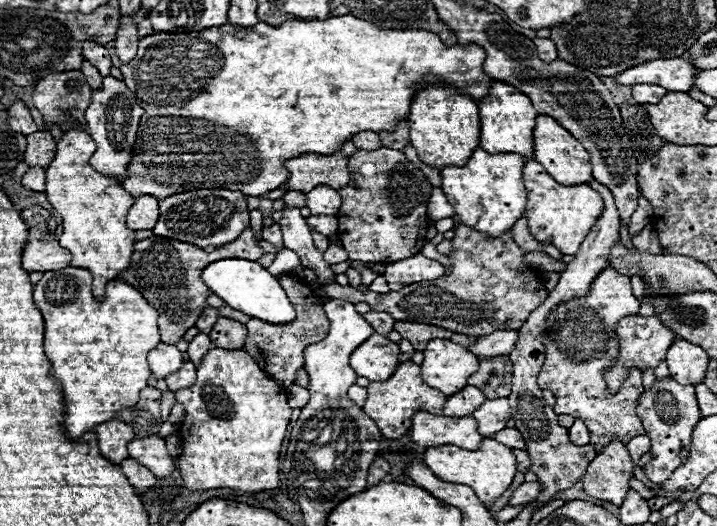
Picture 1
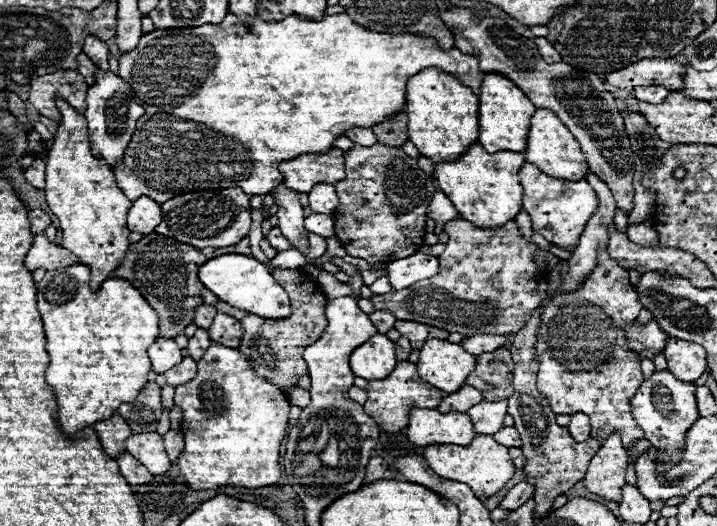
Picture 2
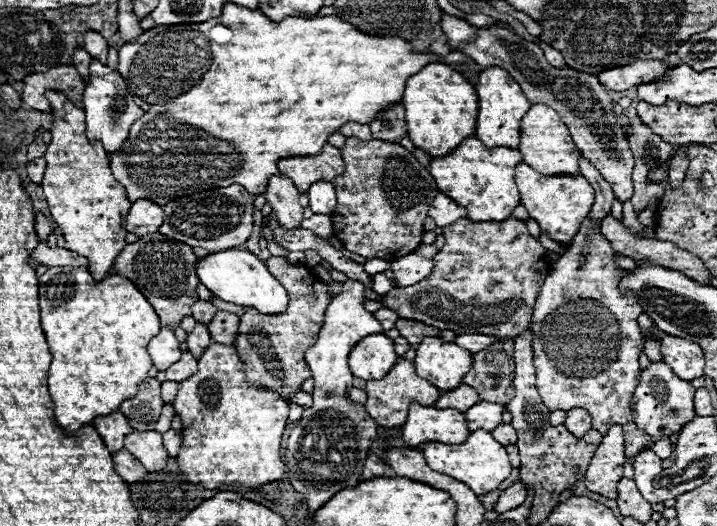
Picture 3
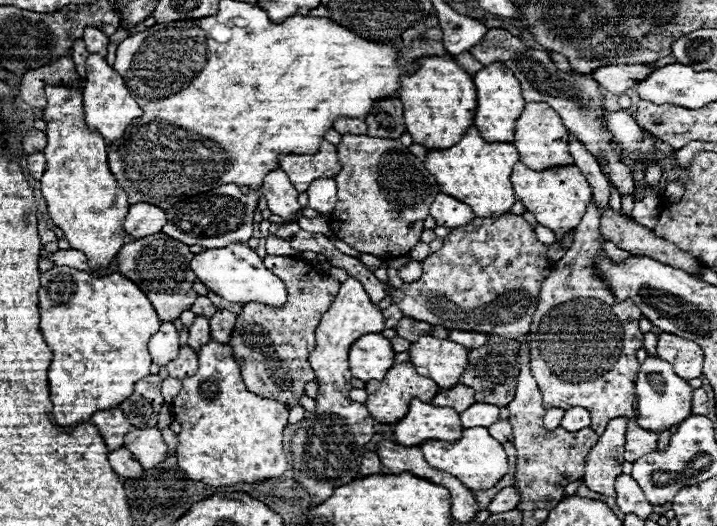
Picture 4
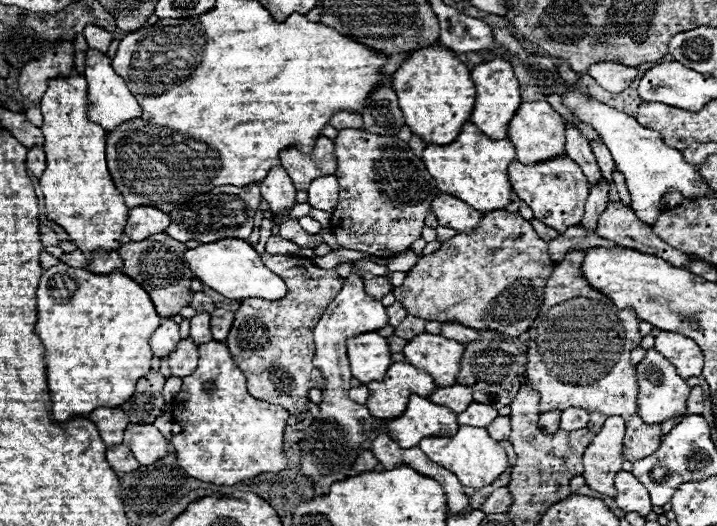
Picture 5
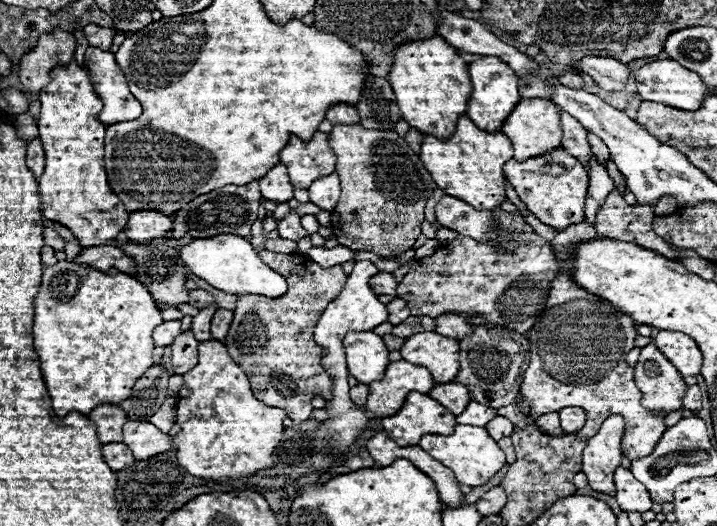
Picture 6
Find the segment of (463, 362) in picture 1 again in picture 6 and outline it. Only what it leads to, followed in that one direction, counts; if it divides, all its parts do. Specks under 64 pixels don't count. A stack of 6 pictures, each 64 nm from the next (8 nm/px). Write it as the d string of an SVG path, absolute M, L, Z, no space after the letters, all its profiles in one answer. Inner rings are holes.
M420 332L406 338L404 346L400 348L400 354L412 364L428 368L436 384L452 382L460 368L458 340L444 338L436 332Z

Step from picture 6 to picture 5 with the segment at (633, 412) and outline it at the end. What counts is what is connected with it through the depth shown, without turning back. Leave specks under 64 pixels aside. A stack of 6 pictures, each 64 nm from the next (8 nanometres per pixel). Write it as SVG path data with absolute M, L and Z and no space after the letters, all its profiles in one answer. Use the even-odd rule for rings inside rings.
M570 250L562 262L556 264L552 276L548 278L544 286L544 302L538 312L538 318L532 322L528 334L528 366L526 376L534 390L540 392L540 410L564 410L568 406L580 406L588 410L590 414L590 432L600 432L604 426L604 420L608 416L624 416L626 418L626 432L623 440L623 457L630 462L642 460L644 456L650 456L656 452L661 443L661 425L646 424L640 420L636 396L638 396L638 384L636 384L636 366L630 360L630 352L640 346L642 334L638 332L638 318L632 308L616 308L608 296L604 296L600 290L592 288L586 278L582 276L582 262L584 262L586 250Z

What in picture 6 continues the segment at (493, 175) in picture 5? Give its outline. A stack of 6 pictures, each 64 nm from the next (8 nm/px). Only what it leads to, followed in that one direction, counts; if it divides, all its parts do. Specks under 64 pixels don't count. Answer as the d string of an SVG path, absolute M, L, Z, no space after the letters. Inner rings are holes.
M468 116L458 120L456 134L448 140L438 140L434 136L424 134L420 160L432 174L438 188L442 188L448 196L468 202L476 210L494 210L506 200L506 176L504 164L512 160L514 148L510 140L498 132L488 134L472 124Z

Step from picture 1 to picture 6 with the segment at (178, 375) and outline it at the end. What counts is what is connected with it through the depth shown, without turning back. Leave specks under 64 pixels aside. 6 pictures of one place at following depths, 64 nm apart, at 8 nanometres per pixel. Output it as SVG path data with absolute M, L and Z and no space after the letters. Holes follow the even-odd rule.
M182 332L172 344L172 366L176 374L186 374L198 364L198 340L192 332Z

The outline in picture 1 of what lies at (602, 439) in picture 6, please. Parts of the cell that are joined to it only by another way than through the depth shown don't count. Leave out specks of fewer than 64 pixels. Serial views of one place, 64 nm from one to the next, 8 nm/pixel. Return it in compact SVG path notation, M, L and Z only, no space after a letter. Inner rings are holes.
M612 440L588 466L584 474L586 494L622 506L626 492L630 490L630 478L634 476L634 464L620 440Z

